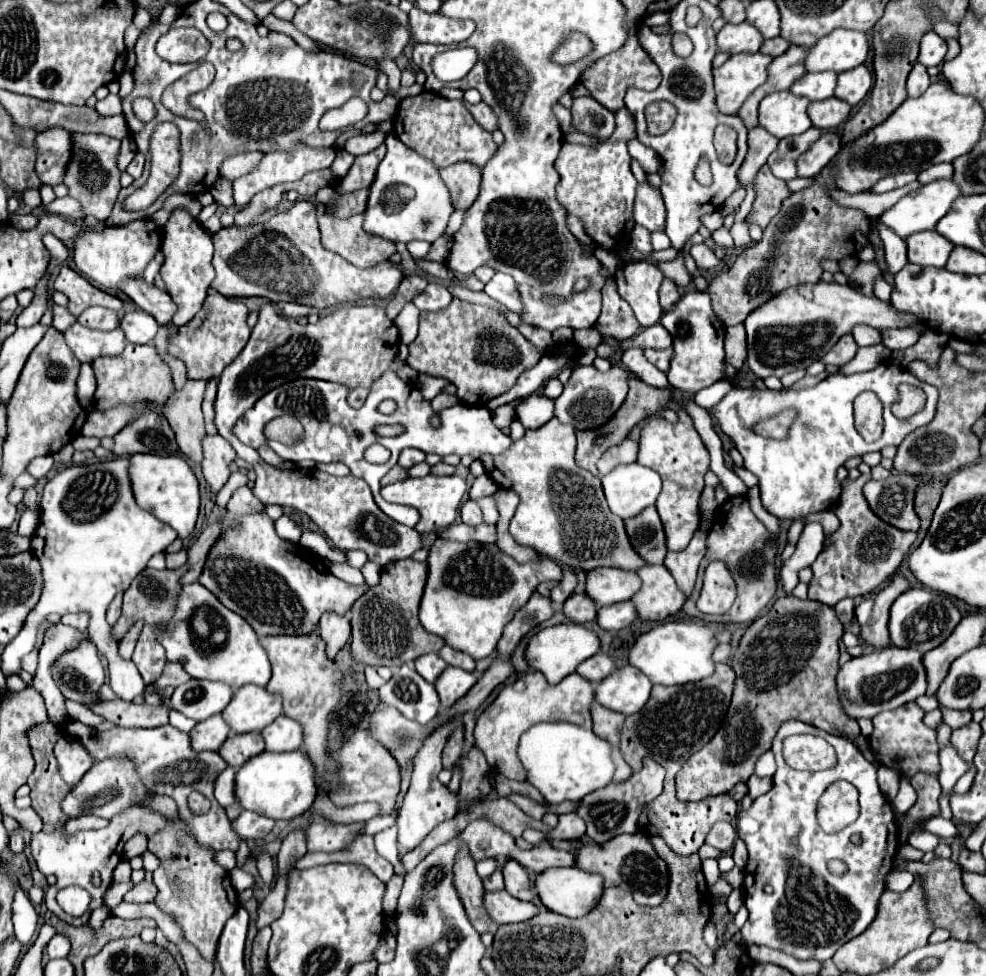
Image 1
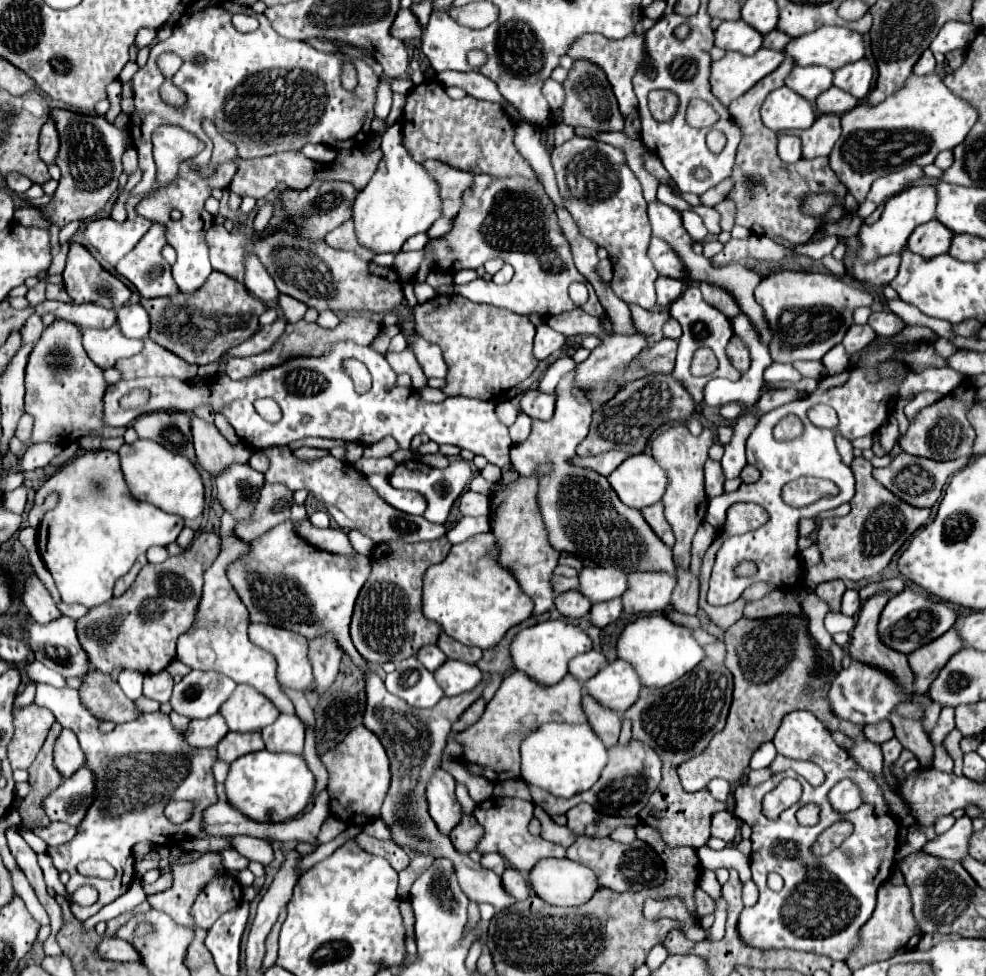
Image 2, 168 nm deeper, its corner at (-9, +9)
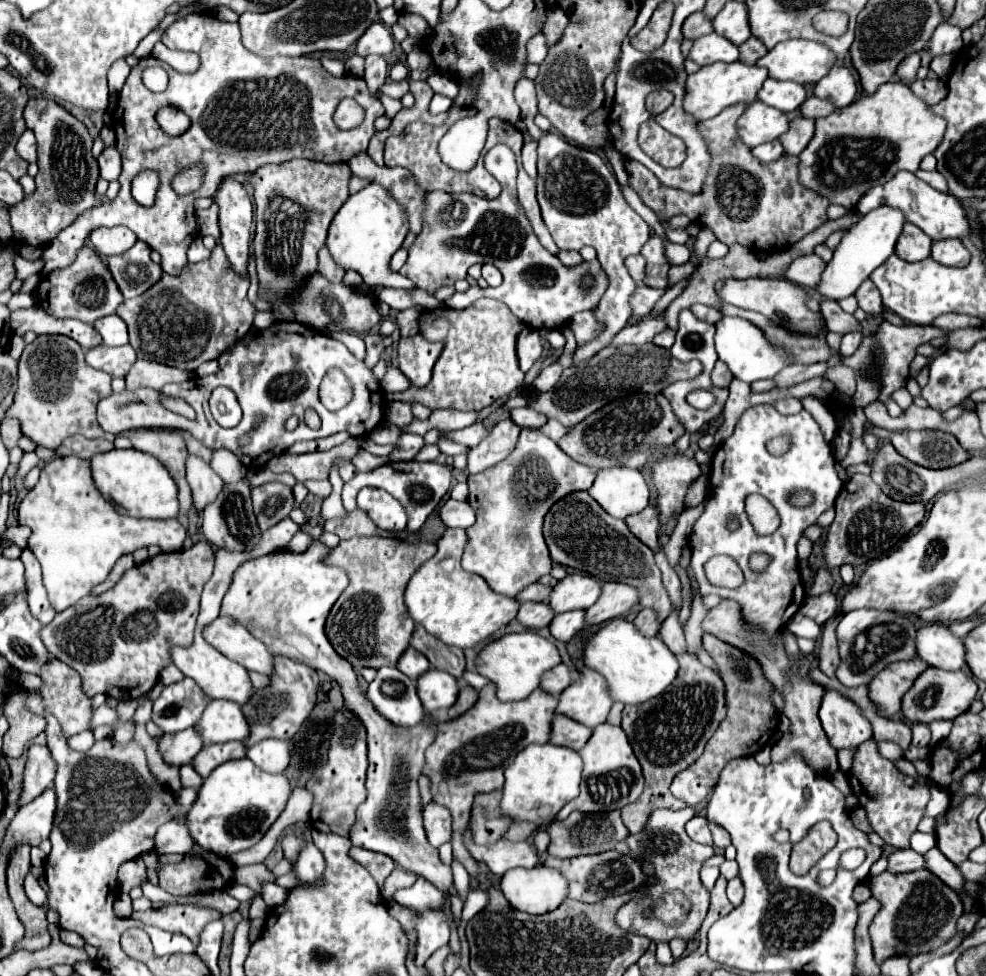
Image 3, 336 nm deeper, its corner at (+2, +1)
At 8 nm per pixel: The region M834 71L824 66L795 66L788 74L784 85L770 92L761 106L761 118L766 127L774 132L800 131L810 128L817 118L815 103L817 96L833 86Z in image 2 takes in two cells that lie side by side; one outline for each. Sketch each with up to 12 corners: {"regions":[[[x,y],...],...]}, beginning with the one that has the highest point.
{"regions":[[[795,66],[784,85],[814,102],[834,71]],[[786,85],[770,92],[761,118],[774,132],[810,128],[813,101]]]}

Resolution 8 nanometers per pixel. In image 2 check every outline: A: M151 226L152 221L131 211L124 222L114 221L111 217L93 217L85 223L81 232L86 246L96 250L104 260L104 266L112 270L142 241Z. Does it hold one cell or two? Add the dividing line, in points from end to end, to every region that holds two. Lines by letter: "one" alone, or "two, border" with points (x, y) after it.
A: one

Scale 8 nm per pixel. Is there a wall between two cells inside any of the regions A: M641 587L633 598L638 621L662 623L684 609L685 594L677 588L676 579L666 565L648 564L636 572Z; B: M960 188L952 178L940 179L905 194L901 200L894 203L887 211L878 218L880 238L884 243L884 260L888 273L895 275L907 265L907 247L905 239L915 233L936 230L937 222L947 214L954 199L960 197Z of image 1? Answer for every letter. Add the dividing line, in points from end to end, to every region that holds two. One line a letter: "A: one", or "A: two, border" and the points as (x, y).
A: one
B: two, border (878, 221), (891, 229), (904, 240)

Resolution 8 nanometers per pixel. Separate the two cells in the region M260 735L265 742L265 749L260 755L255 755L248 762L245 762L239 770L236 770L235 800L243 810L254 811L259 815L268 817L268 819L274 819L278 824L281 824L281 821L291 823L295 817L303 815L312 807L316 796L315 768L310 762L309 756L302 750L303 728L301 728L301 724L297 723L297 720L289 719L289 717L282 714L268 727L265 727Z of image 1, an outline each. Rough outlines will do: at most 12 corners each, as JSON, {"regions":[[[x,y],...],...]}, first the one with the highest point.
{"regions":[[[280,715],[260,735],[265,751],[298,751],[303,728]],[[302,748],[236,770],[243,810],[291,823],[316,796]]]}

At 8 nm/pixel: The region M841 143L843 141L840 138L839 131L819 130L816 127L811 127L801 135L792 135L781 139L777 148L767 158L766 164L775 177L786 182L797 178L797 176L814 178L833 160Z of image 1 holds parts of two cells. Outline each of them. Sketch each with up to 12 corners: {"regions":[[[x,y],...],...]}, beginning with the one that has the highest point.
{"regions":[[[811,127],[781,139],[767,158],[771,173],[797,178],[798,157],[820,138]],[[839,131],[820,138],[798,157],[798,177],[814,178],[833,160]]]}

